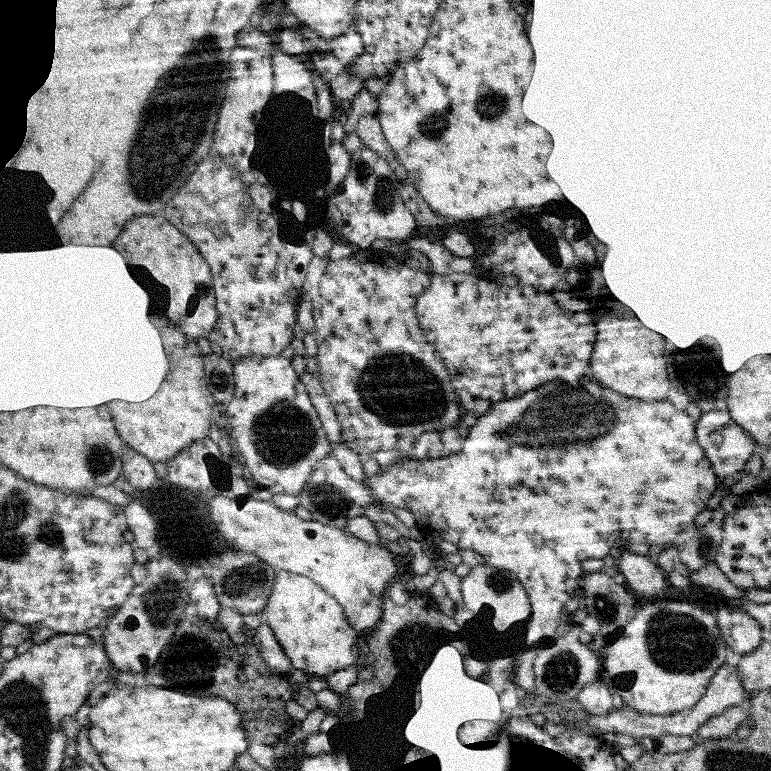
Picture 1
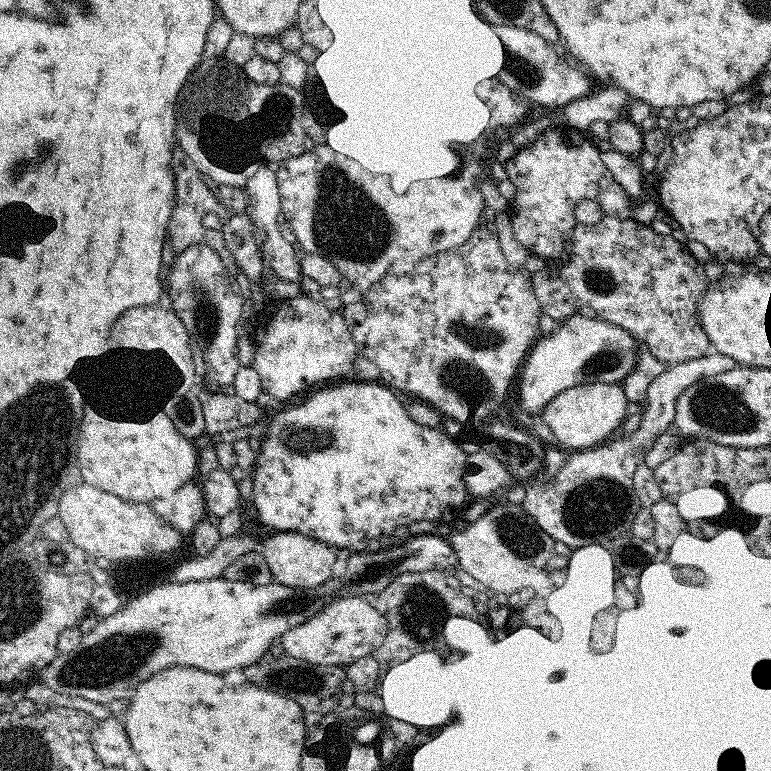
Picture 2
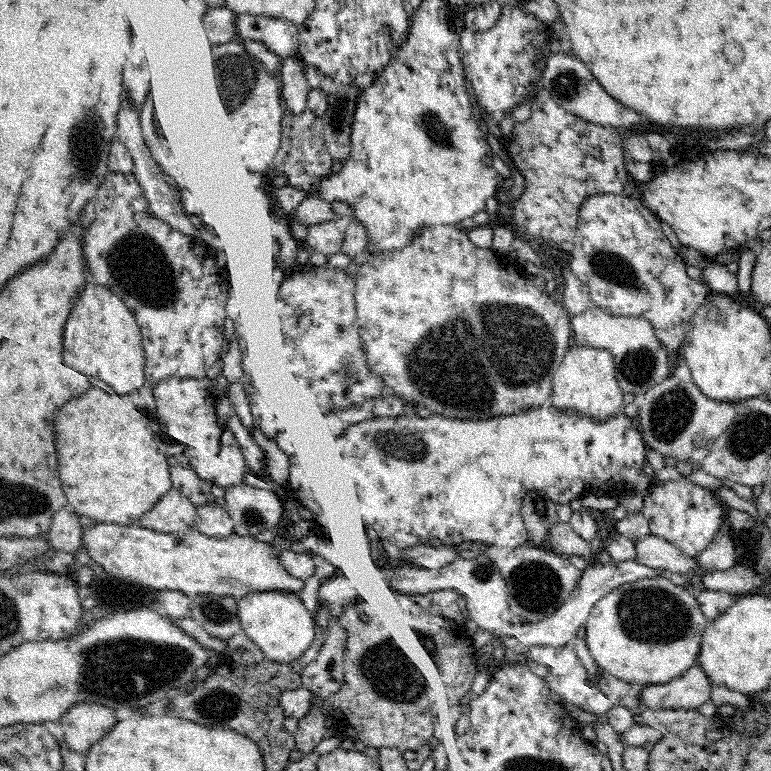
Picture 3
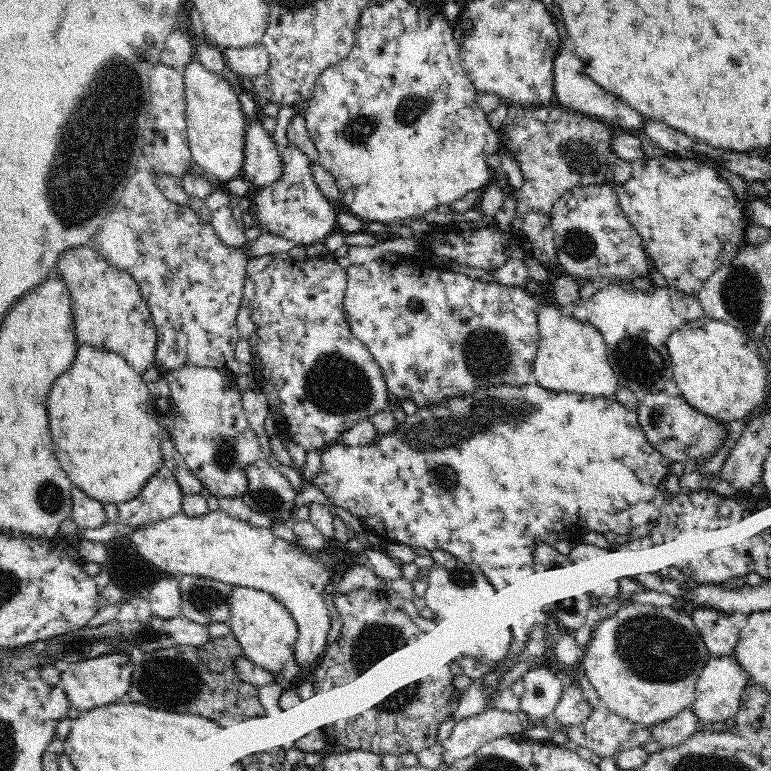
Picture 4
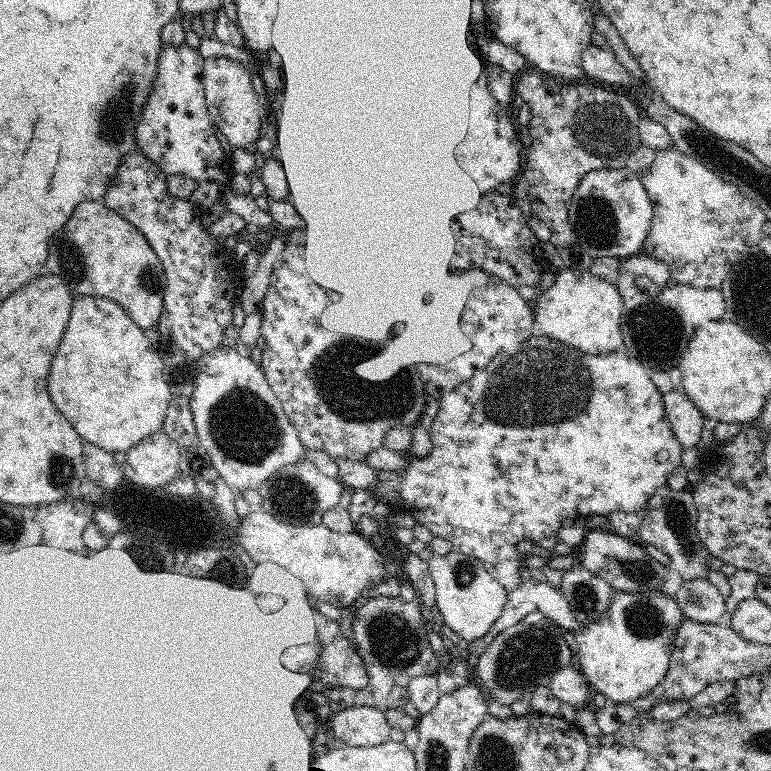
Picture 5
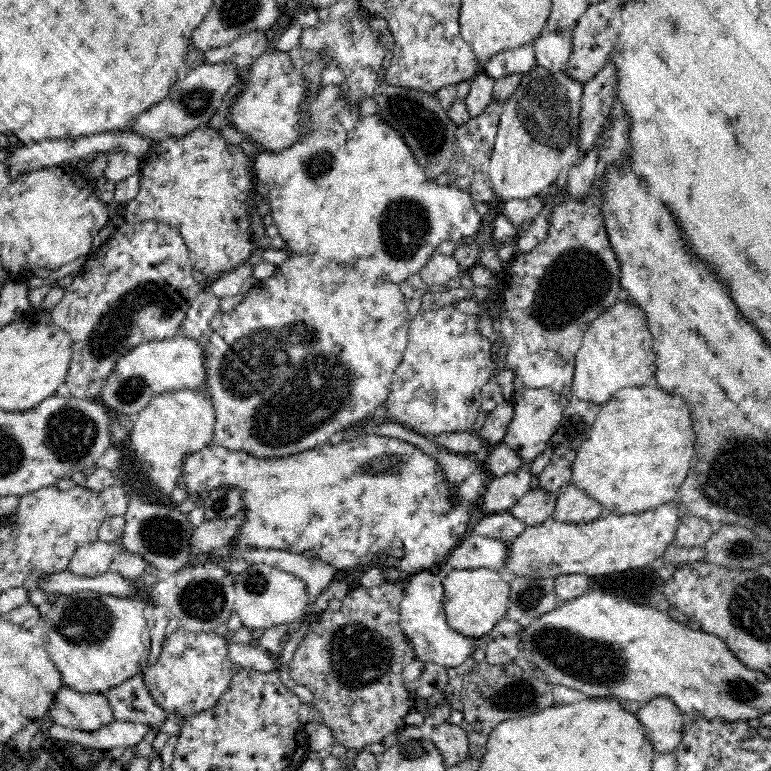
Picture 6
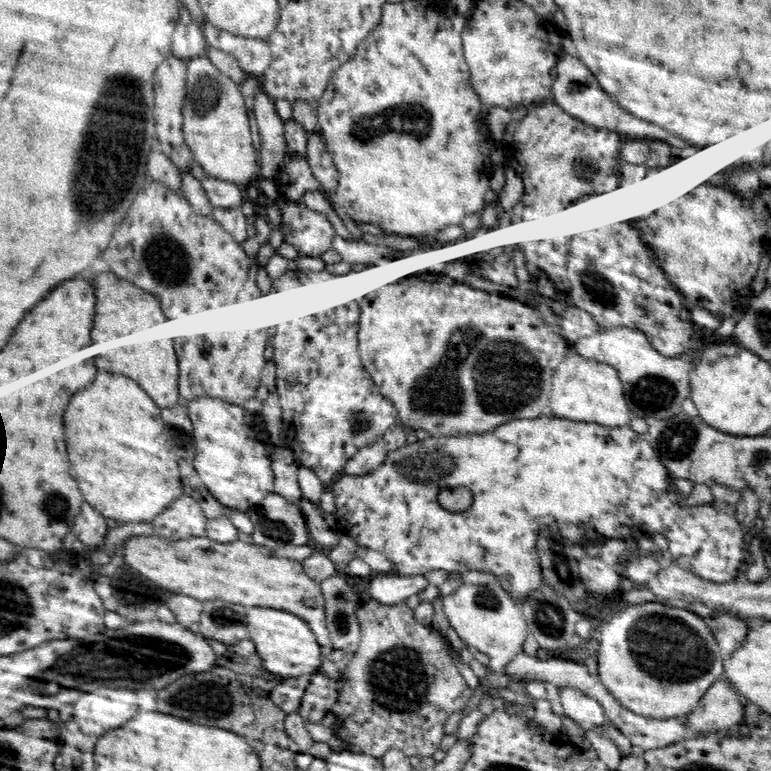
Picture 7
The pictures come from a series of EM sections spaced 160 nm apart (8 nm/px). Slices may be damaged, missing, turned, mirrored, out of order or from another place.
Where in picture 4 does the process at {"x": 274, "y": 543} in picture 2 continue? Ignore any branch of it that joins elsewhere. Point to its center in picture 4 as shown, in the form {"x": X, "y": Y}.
{"x": 266, "y": 631}

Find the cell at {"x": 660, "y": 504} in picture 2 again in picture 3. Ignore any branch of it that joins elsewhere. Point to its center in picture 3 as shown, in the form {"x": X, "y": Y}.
{"x": 656, "y": 553}

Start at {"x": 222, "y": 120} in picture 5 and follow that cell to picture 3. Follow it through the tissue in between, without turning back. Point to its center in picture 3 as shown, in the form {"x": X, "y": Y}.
{"x": 240, "y": 106}

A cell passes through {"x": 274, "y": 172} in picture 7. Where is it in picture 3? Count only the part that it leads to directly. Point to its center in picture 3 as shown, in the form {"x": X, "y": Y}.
{"x": 295, "y": 89}

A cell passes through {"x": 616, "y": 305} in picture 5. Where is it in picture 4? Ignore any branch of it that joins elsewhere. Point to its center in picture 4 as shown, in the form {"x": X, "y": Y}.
{"x": 573, "y": 359}

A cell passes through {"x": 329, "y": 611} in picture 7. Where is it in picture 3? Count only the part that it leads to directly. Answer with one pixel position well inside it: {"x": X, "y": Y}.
{"x": 325, "y": 676}

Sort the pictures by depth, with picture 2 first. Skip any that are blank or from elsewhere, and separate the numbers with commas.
2, 6, 3, 7, 4, 1, 5

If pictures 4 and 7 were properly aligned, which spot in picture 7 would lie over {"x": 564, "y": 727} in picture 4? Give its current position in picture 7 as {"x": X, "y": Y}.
{"x": 566, "y": 732}

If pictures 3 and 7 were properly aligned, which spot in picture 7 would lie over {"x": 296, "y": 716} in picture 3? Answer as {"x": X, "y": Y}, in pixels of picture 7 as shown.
{"x": 309, "y": 716}

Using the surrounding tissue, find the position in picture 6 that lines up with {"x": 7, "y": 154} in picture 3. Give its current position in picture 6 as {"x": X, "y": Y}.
{"x": 724, "y": 163}

